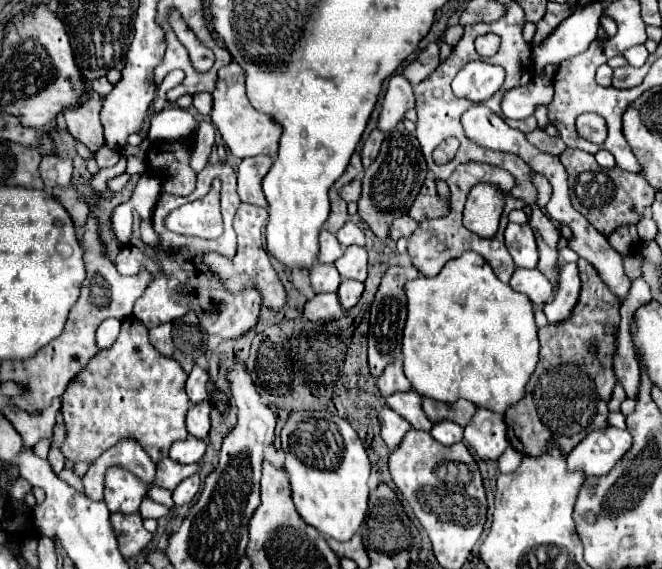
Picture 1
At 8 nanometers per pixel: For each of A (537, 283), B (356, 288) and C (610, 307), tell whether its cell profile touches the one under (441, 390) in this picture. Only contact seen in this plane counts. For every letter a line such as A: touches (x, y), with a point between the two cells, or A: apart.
A: touches (521, 293)
B: apart
C: touches (530, 375)

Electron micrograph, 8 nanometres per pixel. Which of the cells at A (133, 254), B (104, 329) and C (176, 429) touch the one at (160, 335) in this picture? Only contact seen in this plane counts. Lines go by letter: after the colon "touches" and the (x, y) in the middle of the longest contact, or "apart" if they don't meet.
A: touches (184, 315)
B: apart
C: touches (165, 355)

